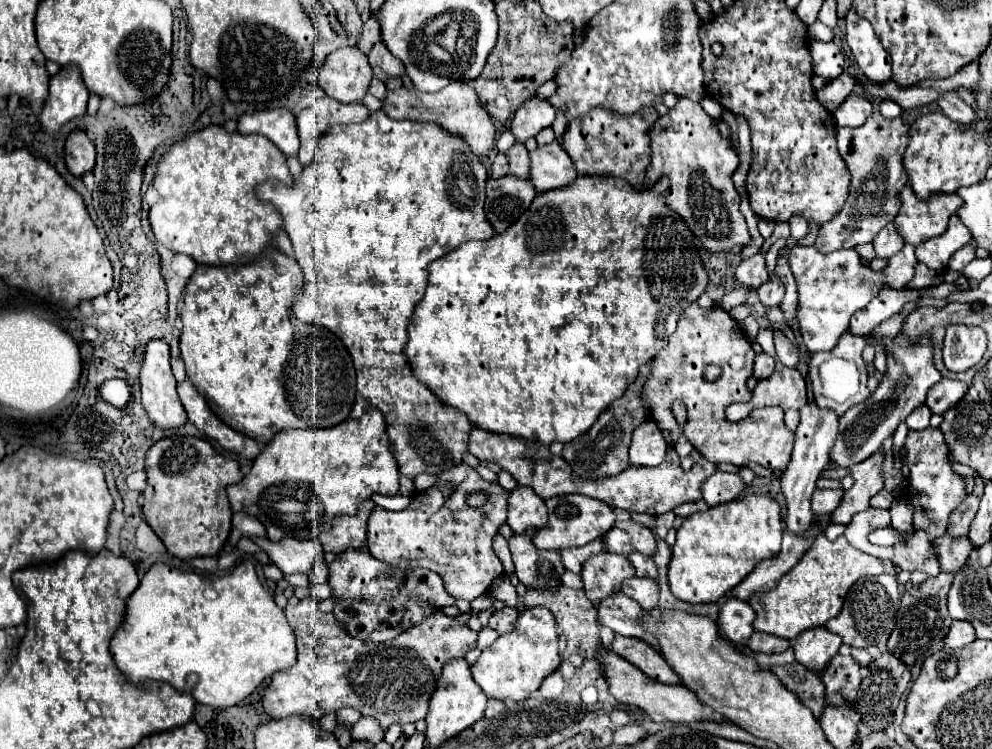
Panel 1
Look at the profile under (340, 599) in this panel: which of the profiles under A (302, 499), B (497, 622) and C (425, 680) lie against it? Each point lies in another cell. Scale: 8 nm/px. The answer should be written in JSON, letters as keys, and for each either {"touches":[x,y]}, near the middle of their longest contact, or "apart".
{"A":"apart","B":"apart","C":{"touches":[384,640]}}

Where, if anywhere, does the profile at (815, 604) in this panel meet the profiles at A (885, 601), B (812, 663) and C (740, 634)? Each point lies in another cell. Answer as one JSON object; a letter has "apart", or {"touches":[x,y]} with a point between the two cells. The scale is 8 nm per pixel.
{"A":{"touches":[847,593]},"B":{"touches":[806,630]},"C":{"touches":[755,614]}}

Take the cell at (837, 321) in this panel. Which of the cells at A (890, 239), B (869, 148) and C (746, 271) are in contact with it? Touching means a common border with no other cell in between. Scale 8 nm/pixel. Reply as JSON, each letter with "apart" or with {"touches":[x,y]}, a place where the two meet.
{"A":{"touches":[897,251]},"B":{"touches":[831,251]},"C":"apart"}

